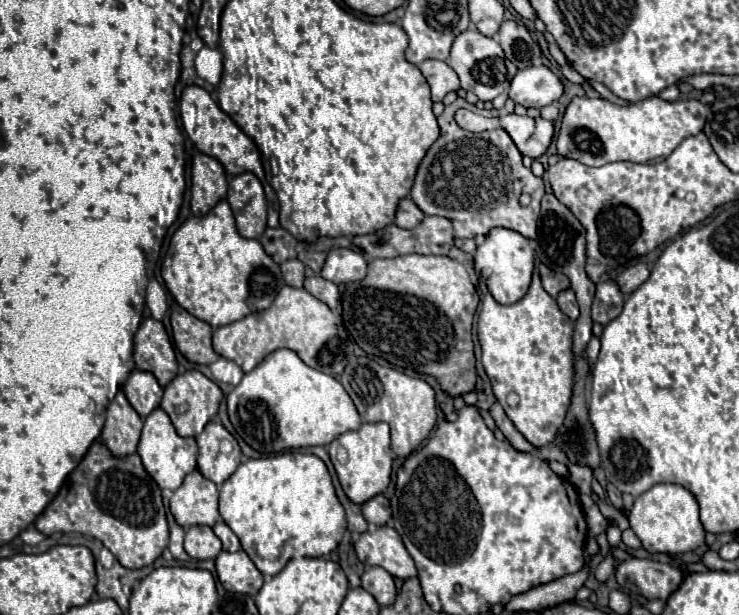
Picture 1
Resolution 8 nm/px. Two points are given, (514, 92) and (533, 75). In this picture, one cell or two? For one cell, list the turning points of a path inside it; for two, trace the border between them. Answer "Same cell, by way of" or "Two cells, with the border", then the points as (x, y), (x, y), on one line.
Same cell, by way of (523, 83)

